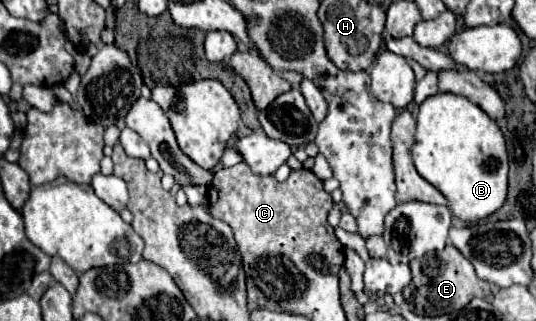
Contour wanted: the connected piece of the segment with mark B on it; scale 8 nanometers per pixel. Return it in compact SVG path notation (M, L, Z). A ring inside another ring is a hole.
M437 93L429 99L425 99L419 107L417 115L417 133L415 133L415 145L411 147L413 163L423 179L427 179L431 185L435 185L445 197L447 205L453 211L455 217L461 221L479 221L489 215L493 215L507 197L507 171L509 171L509 159L507 159L507 147L503 133L499 125L475 103L461 95L453 93Z

